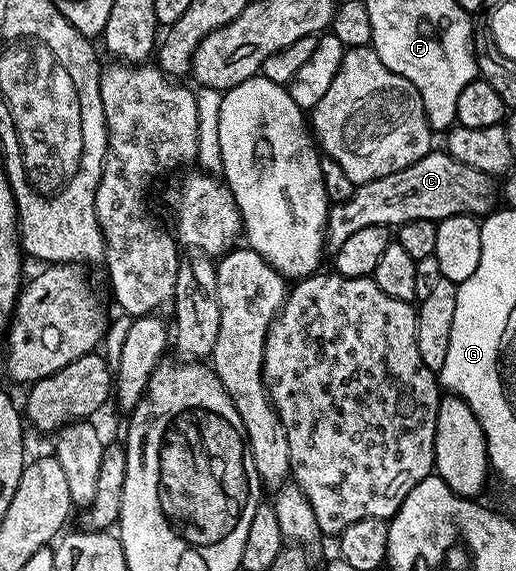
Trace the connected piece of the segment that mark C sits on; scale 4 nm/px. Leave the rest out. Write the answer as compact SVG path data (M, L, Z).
M431 151L416 159L416 163L404 167L404 171L357 186L352 199L344 199L339 205L331 204L326 214L325 248L330 251L339 249L354 232L360 231L360 227L397 227L412 219L439 222L462 214L485 218L495 212L497 201L500 201L500 189L494 186L494 181L491 174L468 167L468 163L460 163L451 153Z

